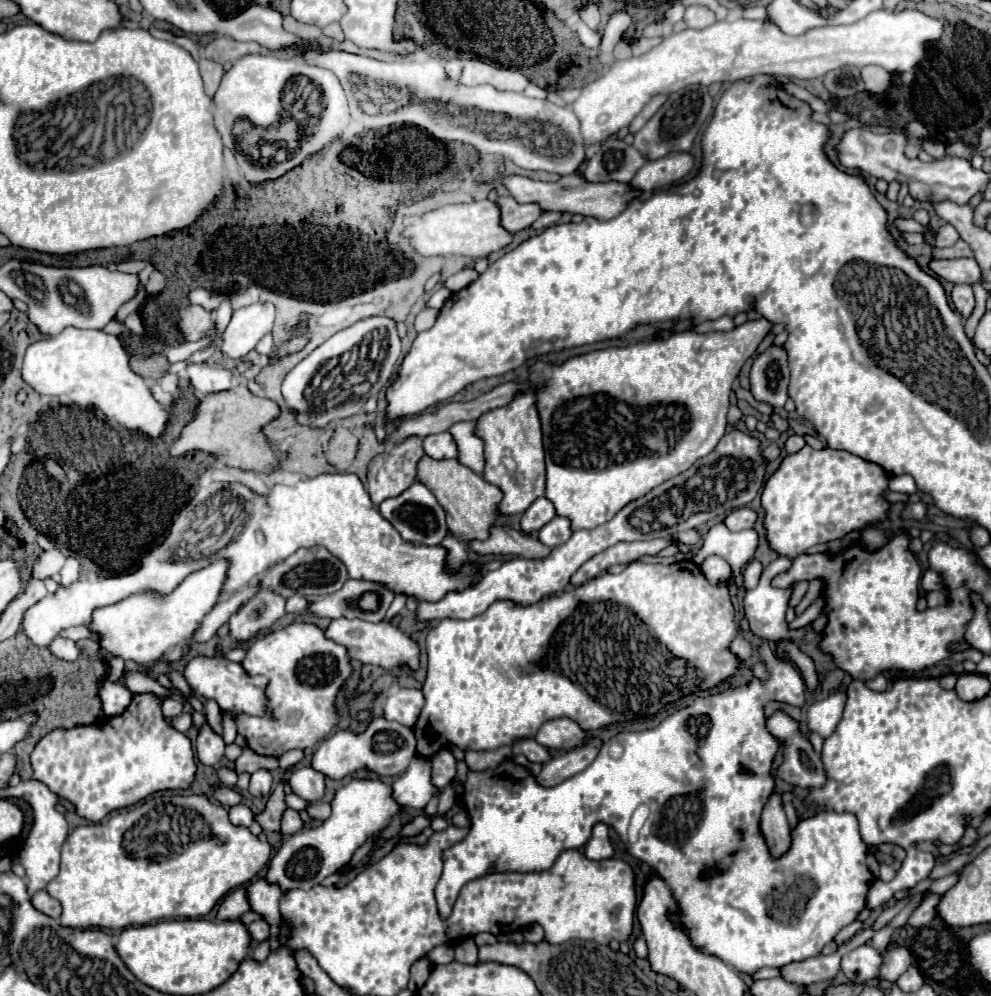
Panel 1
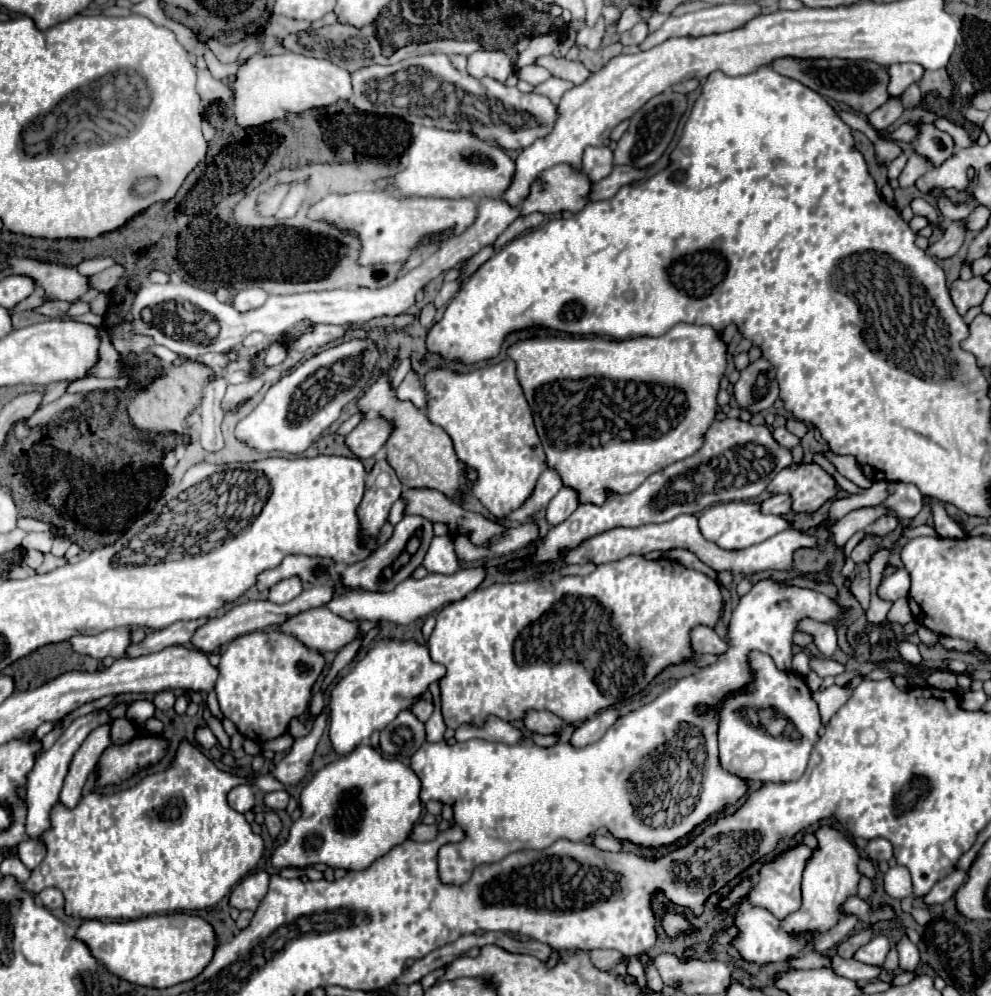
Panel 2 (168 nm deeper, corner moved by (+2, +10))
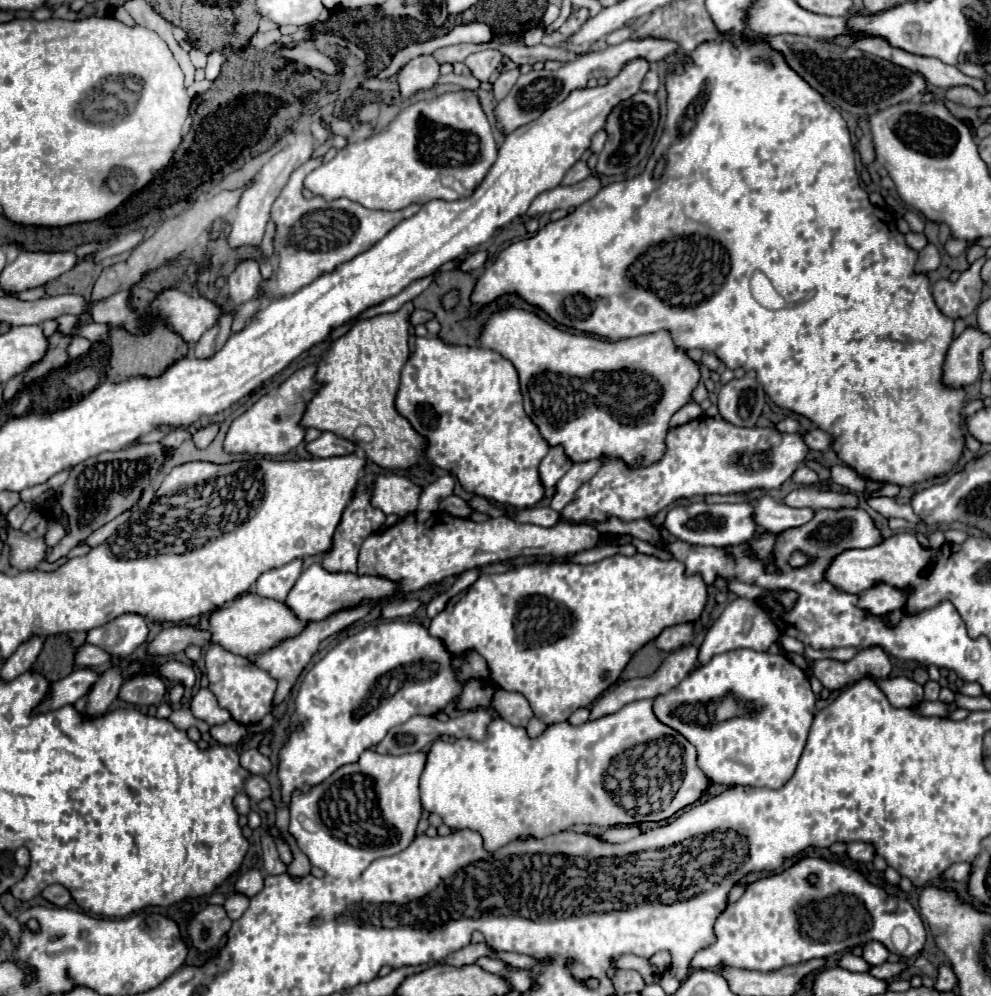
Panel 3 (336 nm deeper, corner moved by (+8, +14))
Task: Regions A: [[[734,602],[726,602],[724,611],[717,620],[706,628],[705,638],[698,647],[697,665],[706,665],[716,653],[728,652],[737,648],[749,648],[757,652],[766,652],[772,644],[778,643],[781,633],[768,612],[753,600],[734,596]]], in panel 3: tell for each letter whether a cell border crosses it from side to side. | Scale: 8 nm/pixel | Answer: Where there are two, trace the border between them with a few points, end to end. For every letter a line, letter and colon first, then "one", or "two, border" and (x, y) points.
A: one

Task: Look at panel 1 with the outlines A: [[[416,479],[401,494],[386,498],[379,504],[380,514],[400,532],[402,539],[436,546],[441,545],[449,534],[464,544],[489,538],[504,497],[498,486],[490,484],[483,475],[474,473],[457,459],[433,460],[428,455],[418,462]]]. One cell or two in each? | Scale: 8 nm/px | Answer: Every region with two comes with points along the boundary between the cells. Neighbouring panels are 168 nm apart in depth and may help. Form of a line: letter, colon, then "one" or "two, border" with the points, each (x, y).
A: two, border (417, 480), (421, 481), (428, 488), (443, 508), (446, 516), (446, 527), (449, 533)

